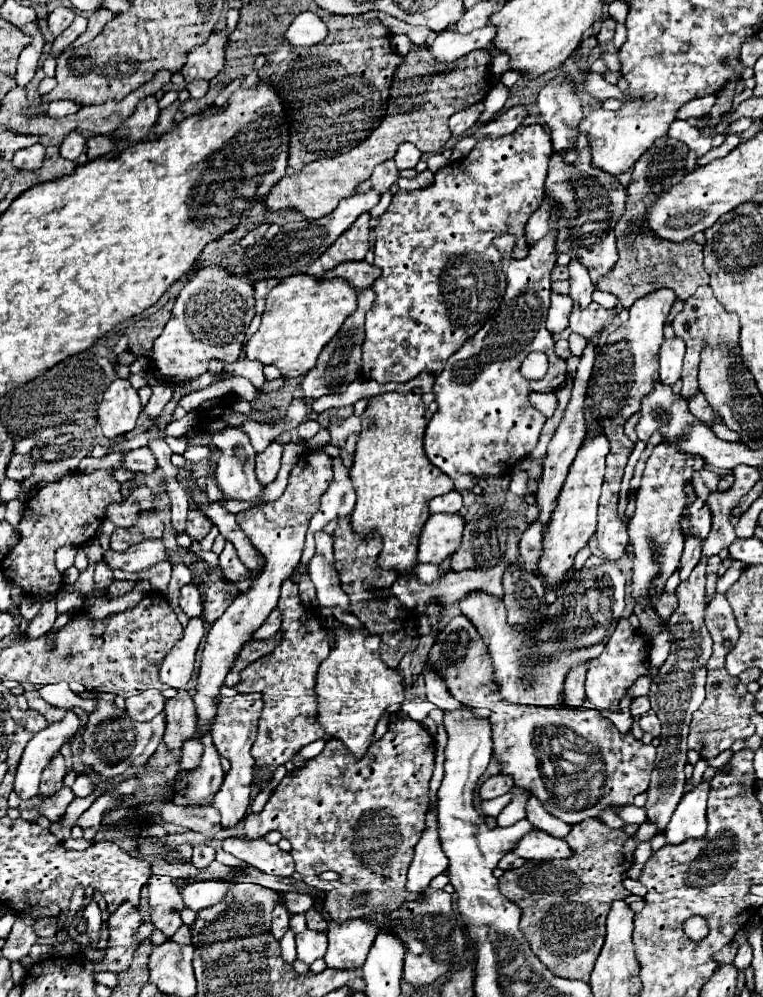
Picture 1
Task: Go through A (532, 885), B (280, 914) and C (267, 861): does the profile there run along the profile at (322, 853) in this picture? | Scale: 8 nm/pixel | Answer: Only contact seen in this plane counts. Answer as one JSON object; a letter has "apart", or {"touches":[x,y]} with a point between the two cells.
{"A":"apart","B":"apart","C":{"touches":[254,838]}}

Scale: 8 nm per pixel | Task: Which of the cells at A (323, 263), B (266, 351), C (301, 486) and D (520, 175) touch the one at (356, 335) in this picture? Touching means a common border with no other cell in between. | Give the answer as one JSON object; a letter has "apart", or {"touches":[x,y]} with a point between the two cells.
{"A":"apart","B":{"touches":[333,335]},"C":"apart","D":{"touches":[364,331]}}

